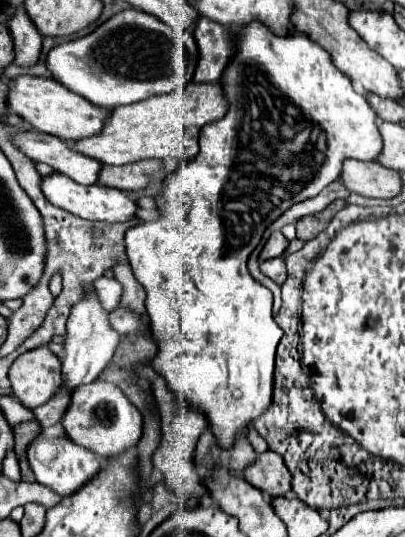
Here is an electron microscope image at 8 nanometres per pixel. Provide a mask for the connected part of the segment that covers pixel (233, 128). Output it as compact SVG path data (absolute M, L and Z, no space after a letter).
M250 22L246 26L234 26L230 30L234 32L234 56L228 60L228 64L222 72L222 78L218 82L224 90L224 98L228 104L226 116L202 126L200 138L198 138L200 152L192 160L185 160L188 162L181 163L170 176L166 176L166 180L162 184L162 192L160 192L162 204L158 204L160 216L156 220L150 220L150 222L140 222L126 232L126 256L132 264L134 276L138 278L138 282L146 290L146 310L148 310L148 316L152 322L154 338L158 342L158 354L154 358L154 368L166 378L166 382L170 384L172 390L178 390L178 396L182 402L192 404L194 408L198 408L200 412L204 412L208 416L208 424L212 426L220 446L224 446L224 448L232 446L236 430L244 430L256 418L256 414L262 414L270 406L274 354L276 354L276 346L284 334L282 328L272 318L272 292L250 276L248 266L246 266L248 256L258 246L264 230L278 216L282 216L296 202L314 198L316 194L320 194L320 190L324 186L338 180L344 158L374 160L378 156L378 152L382 150L382 138L380 138L378 128L376 128L376 120L378 120L376 112L370 108L370 104L366 102L366 98L362 94L356 94L350 78L334 66L330 54L326 50L322 50L322 46L314 44L304 32L290 30L290 34L280 36L274 30L270 30L268 26L264 26L262 22Z

